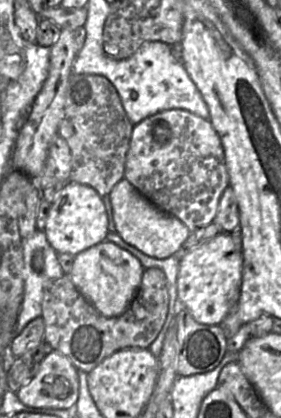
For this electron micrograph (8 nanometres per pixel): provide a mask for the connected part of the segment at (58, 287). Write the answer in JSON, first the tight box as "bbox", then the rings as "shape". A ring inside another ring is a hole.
{"bbox":[42,267,169,372],"shape":[[[156,267],[144,269],[135,297],[126,311],[117,317],[105,317],[76,289],[68,274],[44,283],[42,318],[44,321],[44,343],[65,355],[78,369],[91,372],[99,363],[113,353],[128,348],[148,348],[162,329],[168,313],[169,296],[164,272]]]}

